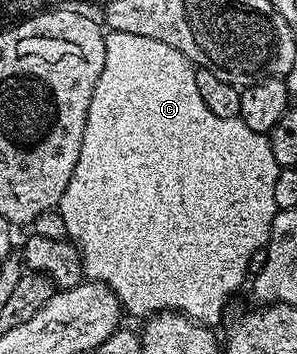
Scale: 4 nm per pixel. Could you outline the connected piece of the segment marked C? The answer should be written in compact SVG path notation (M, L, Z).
M110 31L106 37L104 71L100 73L100 81L96 81L96 89L88 105L80 161L76 161L72 181L68 181L68 189L64 189L64 197L56 209L62 214L70 242L77 246L82 255L85 278L111 287L129 314L131 311L134 315L149 317L159 311L181 311L199 324L215 325L222 319L222 310L225 309L230 294L245 281L246 270L249 269L254 254L257 251L259 254L270 241L270 226L275 213L279 211L274 192L280 168L276 157L272 157L270 140L263 132L248 129L248 125L238 119L216 117L216 113L212 113L212 109L204 105L204 97L200 97L200 89L196 89L194 84L195 70L193 63L189 63L179 51L172 49L172 45L164 45L164 41L152 41L152 37L136 37L136 33Z

